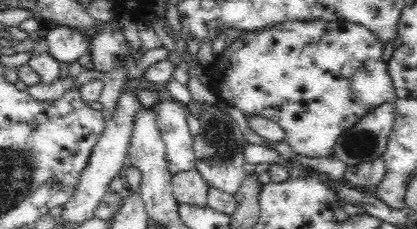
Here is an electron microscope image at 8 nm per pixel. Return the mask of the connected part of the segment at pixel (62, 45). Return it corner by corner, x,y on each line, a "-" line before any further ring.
54,25
44,33
48,49
58,62
72,63
89,51
89,41
83,30

